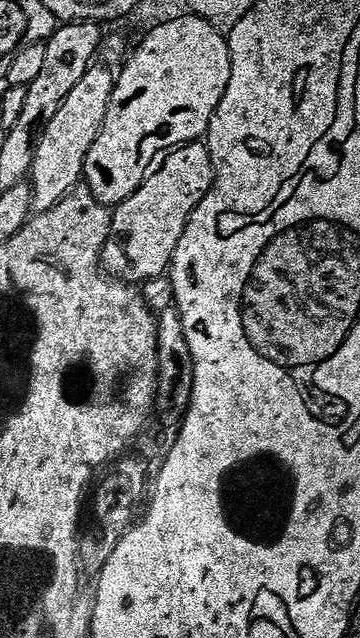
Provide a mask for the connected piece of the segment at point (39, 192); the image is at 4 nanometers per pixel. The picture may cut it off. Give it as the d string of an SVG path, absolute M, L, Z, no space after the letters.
M100 62L93 63L91 68L82 74L82 79L66 94L62 106L58 106L58 114L46 126L46 130L36 142L36 157L32 163L30 183L32 186L33 213L55 210L84 178L86 158L100 136L106 118L106 110L110 106L110 98L114 94L117 73L103 68Z

